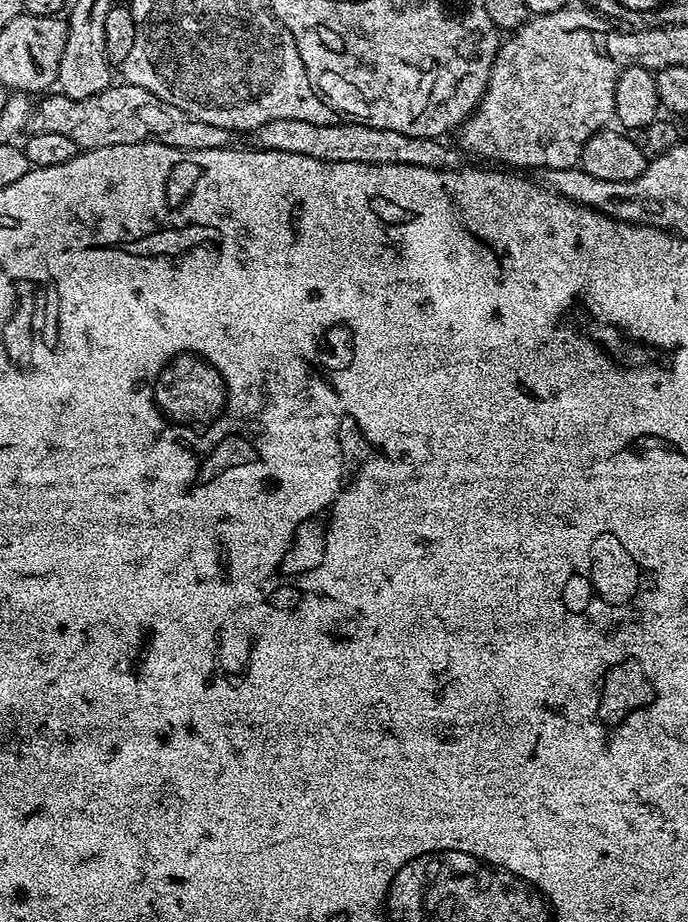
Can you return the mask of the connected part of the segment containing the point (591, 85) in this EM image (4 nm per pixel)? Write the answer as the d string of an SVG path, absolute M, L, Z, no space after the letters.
M552 12L536 14L525 20L524 25L515 29L509 35L512 37L505 39L496 50L486 90L476 109L458 129L461 153L497 160L500 163L497 165L512 170L577 167L585 142L595 132L605 131L616 115L614 90L624 60L616 60L612 52L604 52L600 40L596 40L596 36L604 36L608 28L603 19L596 28L576 28L572 20L568 20L568 24L564 24L564 20L552 24Z

